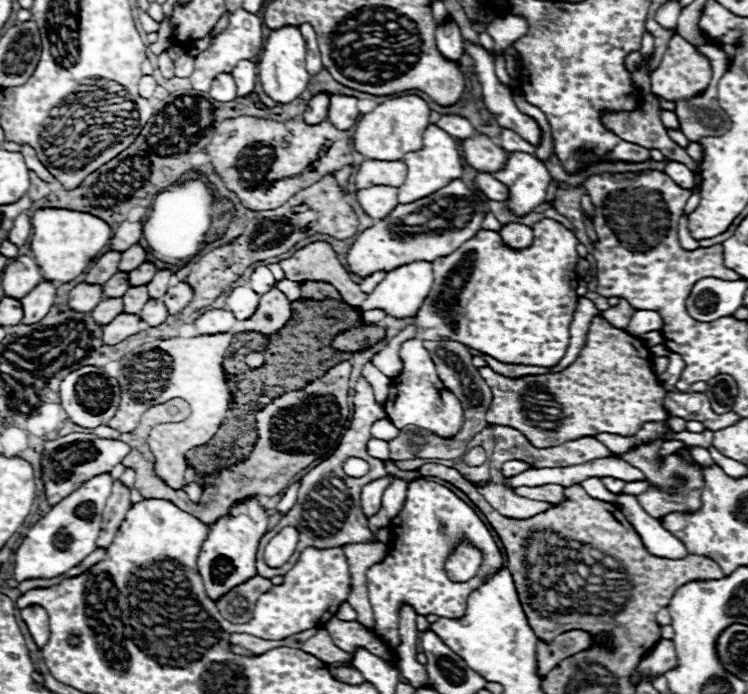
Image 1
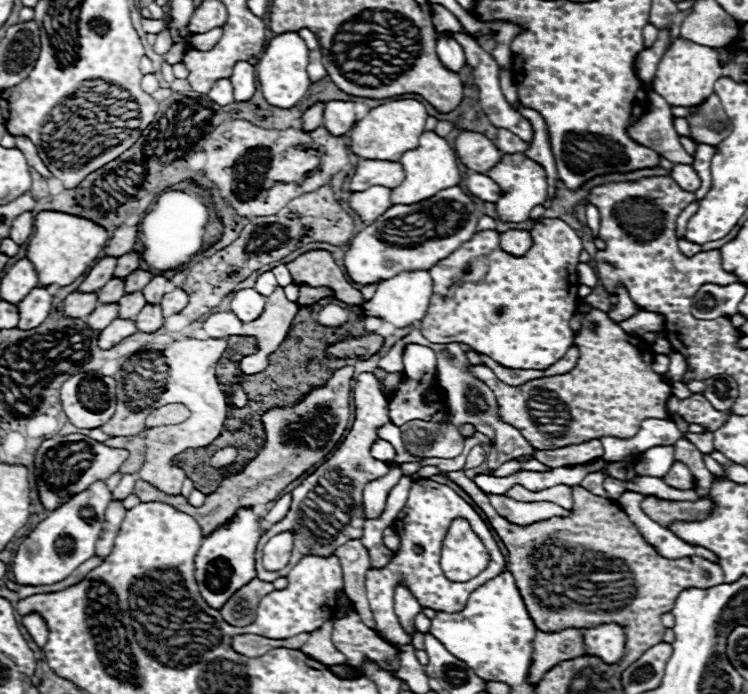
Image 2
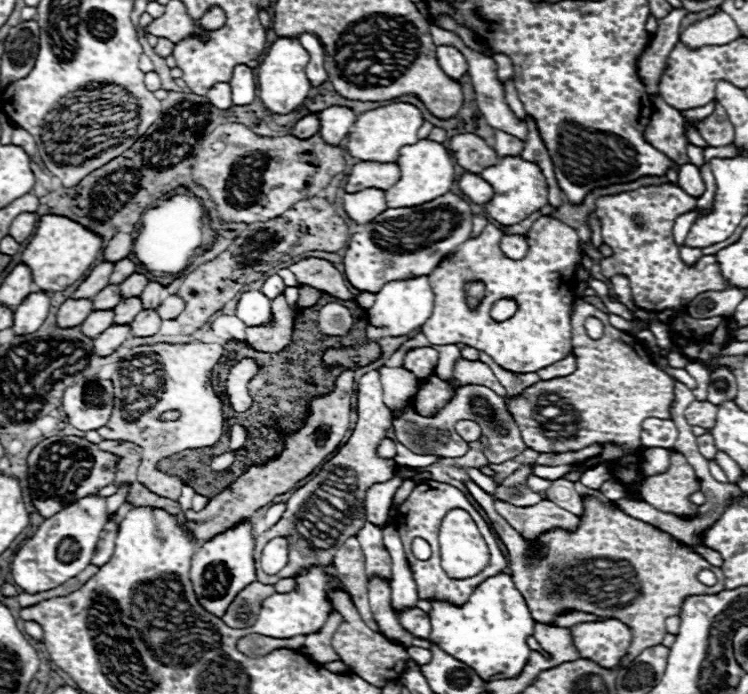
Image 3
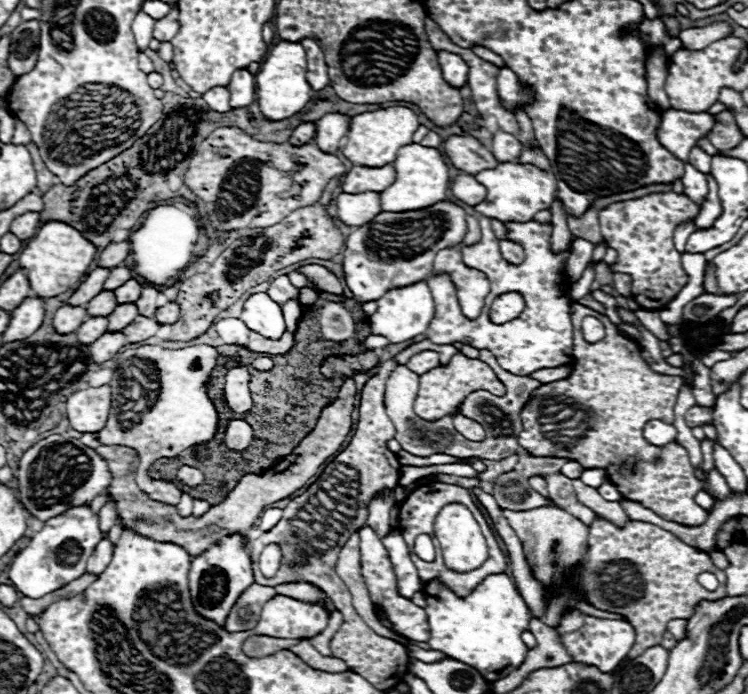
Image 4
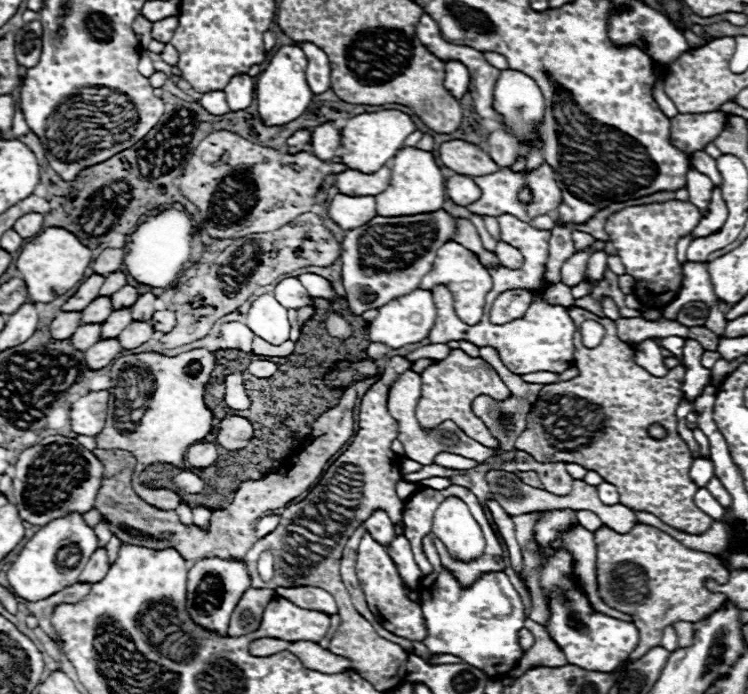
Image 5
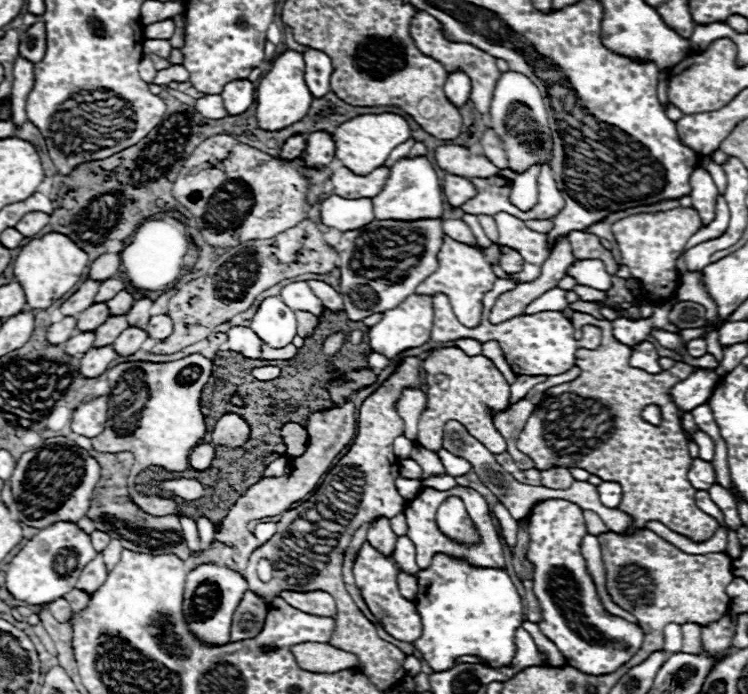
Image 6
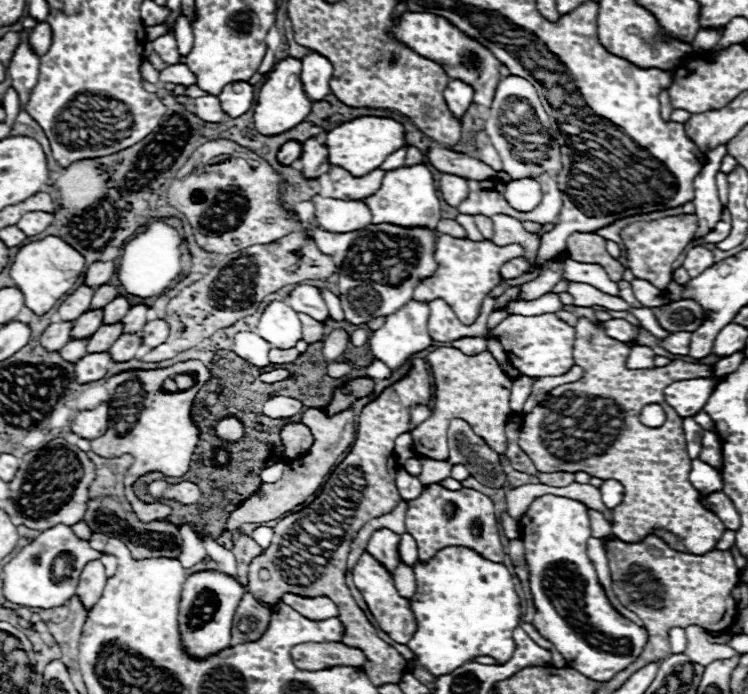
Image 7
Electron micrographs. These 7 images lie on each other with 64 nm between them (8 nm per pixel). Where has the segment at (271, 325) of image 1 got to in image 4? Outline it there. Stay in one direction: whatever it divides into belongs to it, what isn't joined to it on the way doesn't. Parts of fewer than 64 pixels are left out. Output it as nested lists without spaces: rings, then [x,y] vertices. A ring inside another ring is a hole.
[[[286,330],[282,334],[280,340],[272,340],[272,338],[266,338],[266,336],[260,336],[258,332],[252,332],[248,334],[248,350],[252,352],[264,352],[264,354],[284,354],[292,348],[294,344],[294,336]]]

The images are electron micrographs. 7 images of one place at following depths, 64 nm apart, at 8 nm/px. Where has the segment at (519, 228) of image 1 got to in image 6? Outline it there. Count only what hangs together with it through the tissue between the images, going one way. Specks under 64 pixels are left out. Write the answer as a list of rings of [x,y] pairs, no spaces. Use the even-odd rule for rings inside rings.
[[[500,246],[500,252],[502,252],[502,256],[500,256],[500,266],[502,266],[502,270],[504,270],[506,274],[516,274],[516,272],[522,270],[524,260],[522,260],[522,256],[518,254],[518,250],[512,250],[512,248],[508,248],[508,246]]]

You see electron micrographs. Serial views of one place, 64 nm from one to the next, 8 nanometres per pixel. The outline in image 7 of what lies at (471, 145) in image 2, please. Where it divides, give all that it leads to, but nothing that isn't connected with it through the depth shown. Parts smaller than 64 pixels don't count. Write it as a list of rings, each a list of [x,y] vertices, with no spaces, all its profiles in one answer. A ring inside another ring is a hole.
[[[432,146],[428,152],[428,160],[430,164],[446,174],[456,174],[456,176],[464,176],[468,180],[488,180],[488,178],[496,178],[496,170],[490,168],[488,164],[484,164],[478,158],[472,158],[464,152],[454,152],[448,148],[438,148]]]

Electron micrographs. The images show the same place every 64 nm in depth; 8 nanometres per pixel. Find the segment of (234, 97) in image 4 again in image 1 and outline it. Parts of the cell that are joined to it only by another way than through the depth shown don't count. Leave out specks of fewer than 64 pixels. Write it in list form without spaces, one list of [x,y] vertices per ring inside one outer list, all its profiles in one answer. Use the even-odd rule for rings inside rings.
[[[240,60],[240,64],[236,64],[236,68],[232,70],[236,88],[238,88],[238,96],[246,96],[254,90],[256,78],[258,78],[258,68],[254,62],[250,60]]]

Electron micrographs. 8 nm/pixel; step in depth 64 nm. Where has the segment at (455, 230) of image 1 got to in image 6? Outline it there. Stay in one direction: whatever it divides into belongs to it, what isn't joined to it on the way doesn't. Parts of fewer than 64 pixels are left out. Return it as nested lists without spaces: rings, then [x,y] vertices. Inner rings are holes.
[[[442,218],[372,220],[364,228],[344,232],[334,248],[340,256],[340,294],[348,318],[358,322],[374,312],[386,312],[414,294],[416,286],[438,268],[436,254],[444,236]]]

